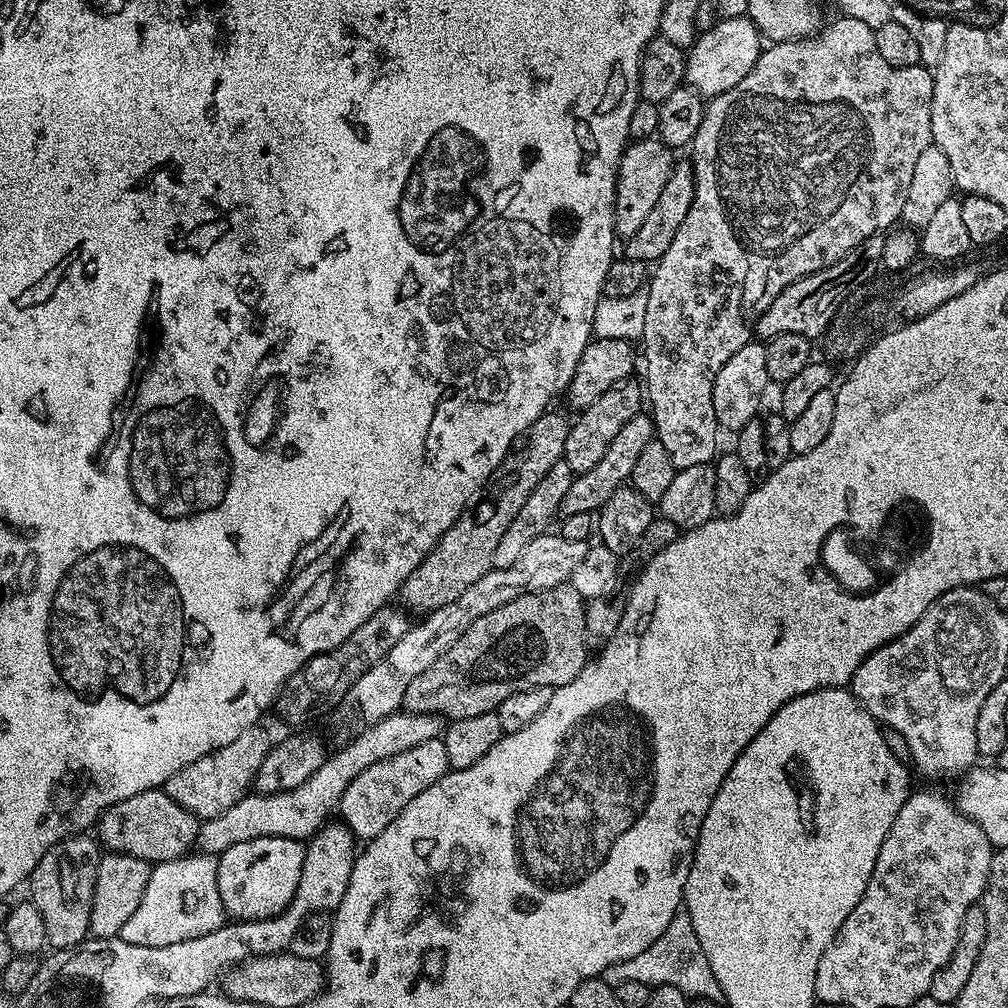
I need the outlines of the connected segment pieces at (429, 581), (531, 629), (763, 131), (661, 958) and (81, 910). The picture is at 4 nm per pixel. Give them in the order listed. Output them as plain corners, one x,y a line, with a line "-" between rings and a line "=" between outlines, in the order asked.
545,410
532,423
532,427
526,433
528,449
512,465
509,463
503,469
505,488
493,500
484,500
476,509
473,507
459,516
450,526
450,530
446,530
446,534
440,536
436,547
428,553
425,560
420,562
414,574
406,578
398,596
399,599
404,599
403,607
409,613
427,614
454,602
454,598
460,597
469,586
474,586
474,582
478,582
478,578
482,578
482,574
486,574
493,568
494,550
498,550
498,542
502,542
502,534
510,530
510,522
518,518
518,510
522,510
526,498
534,494
538,482
546,478
550,466
564,459
570,420
567,420
562,413
552,411
=
565,582
541,592
527,592
514,598
514,602
498,606
498,610
490,614
482,614
482,618
478,618
478,622
474,622
474,626
470,626
470,630
466,630
466,634
462,634
462,638
458,638
458,642
454,642
446,654
442,654
442,658
422,670
422,674
418,674
418,678
406,686
403,711
432,714
449,721
474,718
474,714
495,712
497,706
518,690
530,690
538,686
555,690
574,682
590,659
586,642
585,605
586,601
578,594
578,590
=
843,14
837,17
833,24
827,23
819,34
809,39
787,40
781,44
769,43
761,51
750,74
746,74
746,78
742,78
738,86
707,101
702,126
690,145
690,160
696,174
694,202
690,206
690,214
686,214
686,222
682,222
678,234
674,234
670,250
662,254
646,285
646,330
642,337
642,360
643,363
644,360
648,363
648,400
652,403
650,415
654,436
662,442
662,446
666,446
670,462
674,462
678,470
699,464
712,464
717,455
718,425
714,414
712,383
714,378
718,378
718,370
722,370
722,366
726,366
726,362
730,362
730,358
734,358
734,354
738,354
738,350
742,350
742,346
750,342
750,324
744,319
753,315
752,307
755,304
767,305
769,300
778,298
778,294
782,294
782,290
786,290
790,282
798,282
798,278
830,266
835,260
842,259
851,248
872,236
887,233
893,227
891,224
904,215
906,194
910,194
910,181
914,179
914,166
918,163
918,157
922,150
933,147
933,73
920,64
905,68
890,66
890,62
886,62
886,58
878,54
874,29
866,26
866,22
858,22
858,18
=
687,910
677,912
675,918
666,926
666,930
642,954
629,960
618,962
602,973
607,984
615,986
618,982
646,982
653,989
663,984
673,984
689,998
695,996
720,996
720,987
710,970
710,962
702,950
702,942
698,942
698,934
694,934
694,922
690,922
=
73,834
59,840
34,866
30,877
30,903
42,914
46,925
47,947
52,950
76,950
89,939
90,906
94,898
96,867
100,865
102,848
88,834

